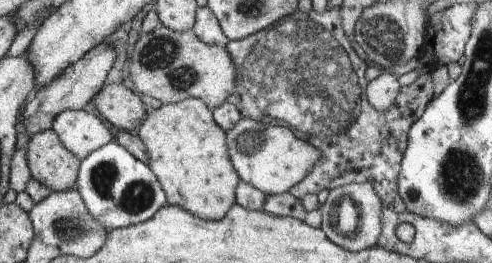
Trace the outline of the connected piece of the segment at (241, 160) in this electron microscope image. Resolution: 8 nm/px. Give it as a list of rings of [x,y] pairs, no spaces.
[[[244,117],[228,132],[228,147],[233,165],[238,175],[241,175],[242,181],[254,185],[267,196],[289,192],[302,180],[310,179],[310,174],[318,167],[318,163],[322,163],[324,157],[321,149],[308,140],[298,137],[291,128]]]

